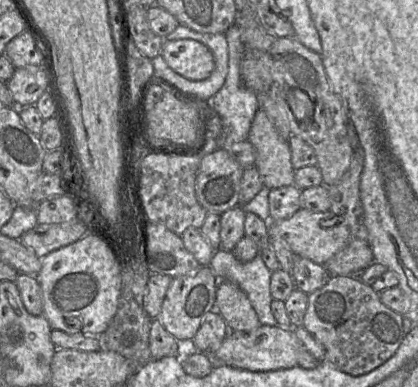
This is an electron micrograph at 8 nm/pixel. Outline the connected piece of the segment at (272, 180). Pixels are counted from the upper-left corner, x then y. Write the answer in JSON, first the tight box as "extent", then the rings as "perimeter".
{"extent":[248,109,295,189],"perimeter":[[[261,109],[253,118],[248,141],[256,150],[254,166],[265,187],[275,189],[294,185],[295,169],[288,140],[279,135]]]}

